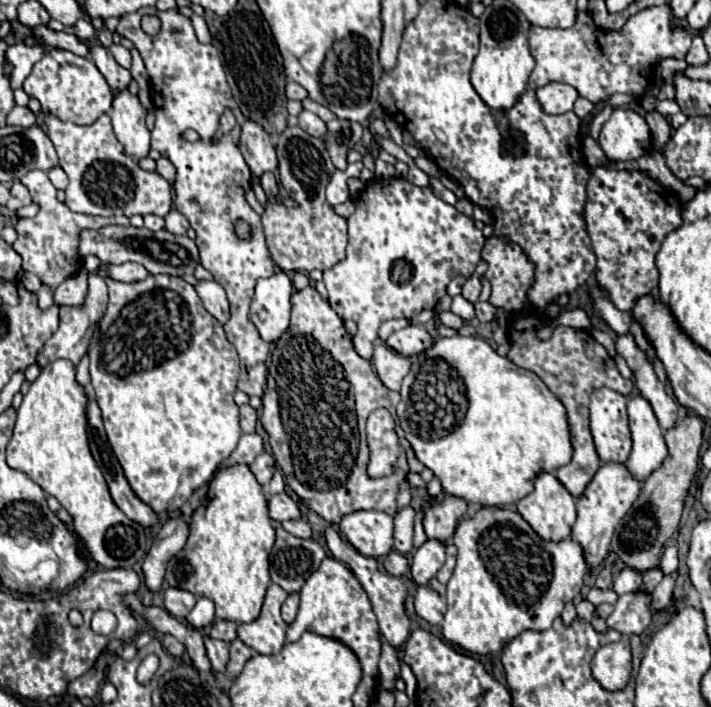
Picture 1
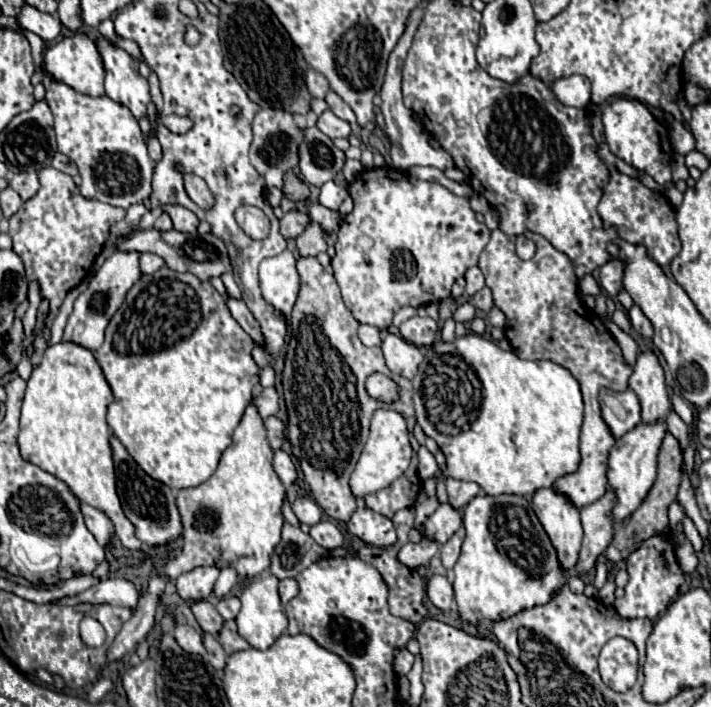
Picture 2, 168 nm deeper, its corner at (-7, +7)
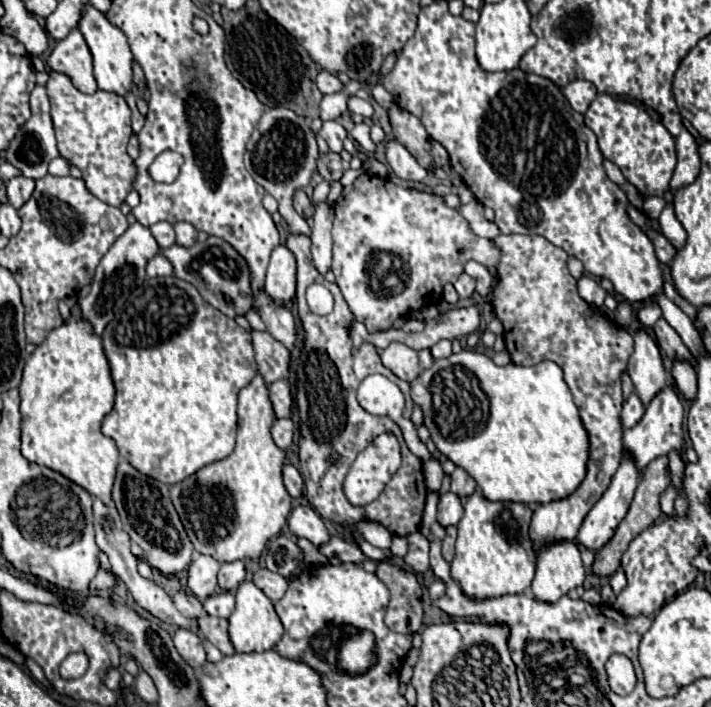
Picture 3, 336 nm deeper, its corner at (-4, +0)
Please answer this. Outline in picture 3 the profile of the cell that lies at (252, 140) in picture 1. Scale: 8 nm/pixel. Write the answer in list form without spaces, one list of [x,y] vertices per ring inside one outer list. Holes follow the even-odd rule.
[[[286,107],[268,109],[260,117],[260,121],[246,145],[244,165],[246,165],[248,173],[254,177],[254,181],[258,185],[262,185],[278,201],[278,211],[284,217],[284,221],[288,223],[292,235],[306,235],[306,237],[312,235],[312,229],[306,223],[306,219],[294,211],[292,195],[296,189],[308,185],[308,181],[316,169],[316,159],[318,159],[316,135],[306,125],[304,117],[296,115],[292,109],[286,109]]]

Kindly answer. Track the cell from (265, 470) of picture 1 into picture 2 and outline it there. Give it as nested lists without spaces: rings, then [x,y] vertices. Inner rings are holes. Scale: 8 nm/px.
[[[277,450],[275,452],[275,458],[273,458],[273,466],[275,466],[275,472],[277,476],[281,478],[283,484],[293,484],[297,480],[297,470],[295,470],[295,464],[291,460],[291,456],[283,450]]]

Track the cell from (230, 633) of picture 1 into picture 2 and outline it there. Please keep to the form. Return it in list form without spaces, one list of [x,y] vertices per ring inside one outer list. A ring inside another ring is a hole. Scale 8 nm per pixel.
[[[229,594],[229,596],[223,596],[215,602],[215,608],[217,612],[223,616],[223,620],[233,620],[237,614],[239,614],[239,608],[241,608],[241,602],[235,594]]]

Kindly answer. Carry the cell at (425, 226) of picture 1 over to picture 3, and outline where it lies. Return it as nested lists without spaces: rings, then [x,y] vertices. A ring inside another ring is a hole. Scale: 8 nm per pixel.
[[[364,173],[352,187],[344,187],[334,211],[332,273],[354,317],[362,321],[370,333],[386,331],[398,317],[436,305],[442,299],[444,285],[454,283],[470,259],[488,269],[498,265],[500,253],[492,241],[472,233],[464,215],[450,209],[442,197],[398,187],[374,173]],[[380,251],[398,255],[404,261],[404,287],[390,297],[378,297],[370,289],[368,263],[372,255]]]

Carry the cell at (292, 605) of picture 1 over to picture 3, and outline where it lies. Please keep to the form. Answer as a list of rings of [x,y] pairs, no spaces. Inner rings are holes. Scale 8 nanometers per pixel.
[[[258,569],[254,573],[254,583],[272,599],[272,601],[278,601],[284,597],[286,589],[288,589],[288,579],[284,579],[282,575],[278,573],[272,573],[268,569]]]

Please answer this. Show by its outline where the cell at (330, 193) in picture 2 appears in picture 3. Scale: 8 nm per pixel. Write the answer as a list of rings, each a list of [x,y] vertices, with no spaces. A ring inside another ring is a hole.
[[[328,201],[316,205],[312,223],[312,261],[316,269],[324,275],[332,263],[332,221],[334,221],[334,207]]]

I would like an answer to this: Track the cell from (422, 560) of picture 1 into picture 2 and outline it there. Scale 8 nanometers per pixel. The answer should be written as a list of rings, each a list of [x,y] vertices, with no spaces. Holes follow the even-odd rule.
[[[449,502],[441,504],[425,522],[429,538],[437,540],[439,544],[443,544],[445,538],[449,538],[449,534],[453,534],[453,530],[457,530],[459,526],[461,526],[461,514]]]

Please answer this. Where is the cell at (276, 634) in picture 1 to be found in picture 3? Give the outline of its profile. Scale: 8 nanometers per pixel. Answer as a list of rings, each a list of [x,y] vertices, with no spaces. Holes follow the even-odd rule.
[[[244,581],[236,589],[236,609],[234,609],[234,613],[230,615],[228,621],[230,621],[230,629],[228,629],[230,639],[232,639],[232,645],[238,653],[252,653],[252,651],[272,649],[284,633],[282,621],[278,619],[272,601],[252,581]]]

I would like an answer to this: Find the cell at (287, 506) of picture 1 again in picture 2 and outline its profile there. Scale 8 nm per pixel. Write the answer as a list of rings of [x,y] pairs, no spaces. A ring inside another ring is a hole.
[[[297,498],[293,502],[293,512],[301,520],[301,524],[309,524],[309,526],[317,524],[323,518],[321,508],[313,500],[309,500],[309,498]]]

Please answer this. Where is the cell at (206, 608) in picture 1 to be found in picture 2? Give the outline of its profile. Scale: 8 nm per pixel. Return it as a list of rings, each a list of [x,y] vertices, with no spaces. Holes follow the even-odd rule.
[[[223,568],[221,570],[221,574],[219,574],[219,578],[217,578],[217,582],[215,582],[215,596],[217,598],[223,598],[223,596],[227,596],[229,592],[233,592],[233,590],[237,590],[237,584],[241,582],[241,578],[239,578],[239,574],[237,574],[237,570],[233,570],[233,568]]]

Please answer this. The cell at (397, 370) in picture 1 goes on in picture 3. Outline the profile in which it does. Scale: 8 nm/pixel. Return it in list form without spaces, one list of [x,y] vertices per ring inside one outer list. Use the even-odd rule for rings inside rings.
[[[390,343],[384,351],[382,351],[382,363],[386,369],[390,369],[396,377],[400,377],[402,381],[412,381],[420,375],[422,367],[418,361],[418,351],[410,349],[404,343]]]

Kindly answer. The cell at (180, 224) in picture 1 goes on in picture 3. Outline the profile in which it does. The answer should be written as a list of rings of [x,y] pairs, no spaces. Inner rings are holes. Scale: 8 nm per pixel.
[[[180,221],[180,223],[174,225],[174,231],[176,231],[176,243],[178,243],[178,245],[182,245],[182,247],[190,247],[190,245],[194,245],[198,231],[196,231],[190,223]]]

